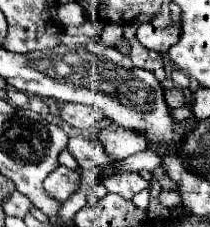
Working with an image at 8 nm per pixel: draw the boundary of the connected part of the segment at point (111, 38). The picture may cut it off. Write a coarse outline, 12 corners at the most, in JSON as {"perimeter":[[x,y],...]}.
{"perimeter":[[107,25],[101,35],[107,47],[115,47],[125,55],[129,43],[121,25]]}

